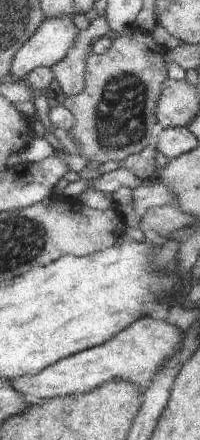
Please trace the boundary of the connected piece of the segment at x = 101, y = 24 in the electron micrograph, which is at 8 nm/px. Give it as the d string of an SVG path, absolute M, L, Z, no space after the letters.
M104 16L95 18L84 30L77 32L73 46L57 64L50 67L52 78L59 84L63 96L79 94L84 85L85 60L91 52L90 46L99 37L110 36Z

